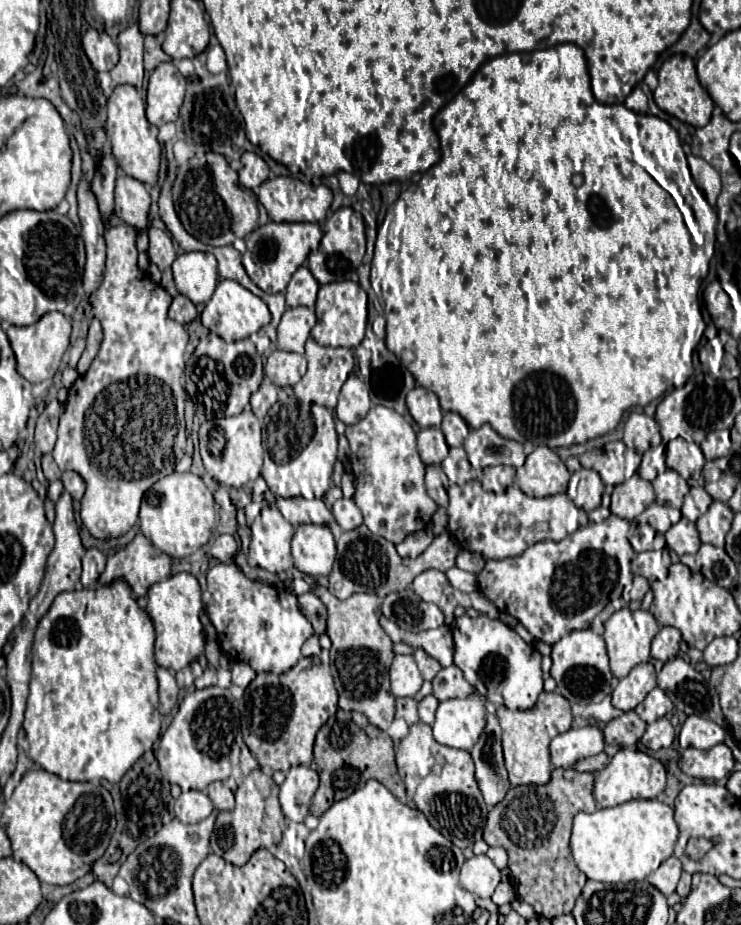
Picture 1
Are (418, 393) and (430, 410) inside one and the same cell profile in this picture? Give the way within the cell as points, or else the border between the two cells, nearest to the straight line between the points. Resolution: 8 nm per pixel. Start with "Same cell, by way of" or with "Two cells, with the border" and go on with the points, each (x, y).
Same cell, by way of (424, 400)

